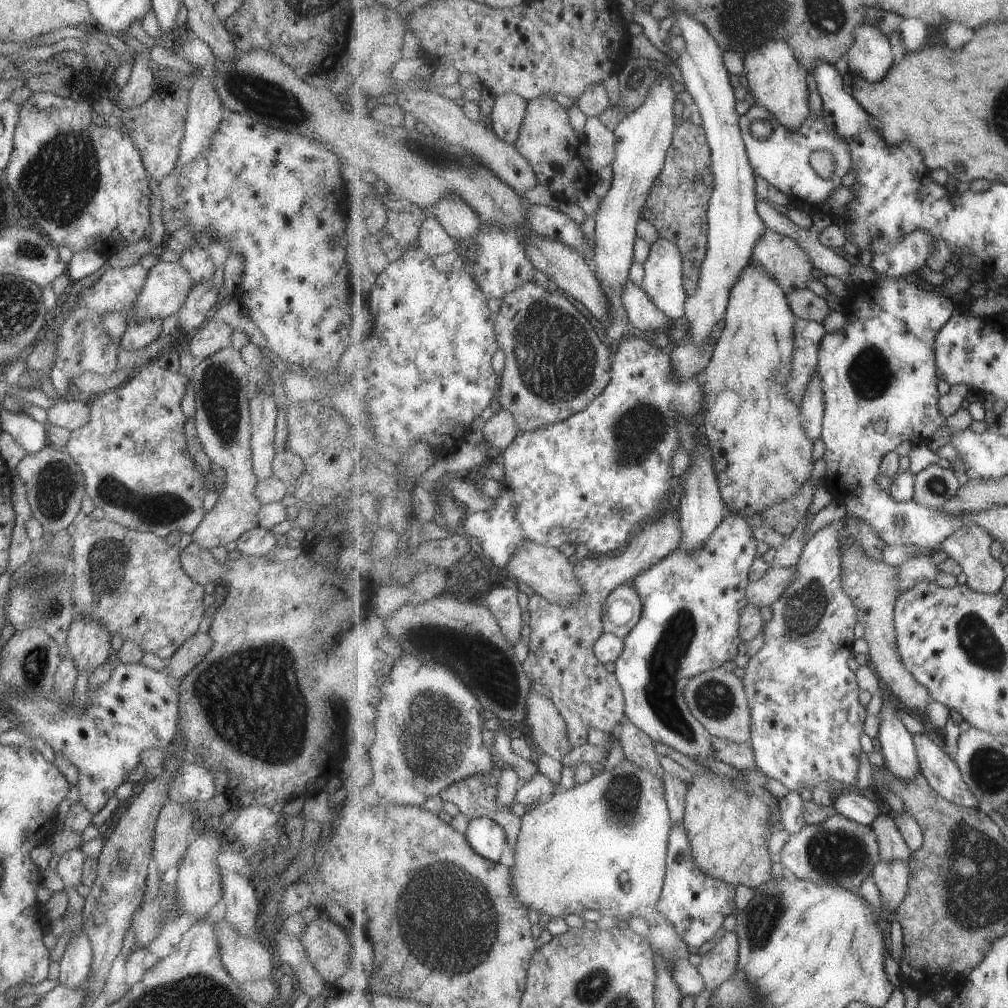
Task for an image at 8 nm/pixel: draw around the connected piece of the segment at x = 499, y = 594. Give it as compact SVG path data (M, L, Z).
M502 587L492 589L482 596L483 602L492 610L492 614L498 618L502 630L508 636L508 640L515 646L518 640L522 640L522 606L520 606L520 590L518 588Z

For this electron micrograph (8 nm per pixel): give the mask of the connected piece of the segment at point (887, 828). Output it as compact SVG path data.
M891 811L882 812L878 820L874 821L873 827L878 833L882 850L882 860L894 862L894 860L910 860L913 850L900 828Z

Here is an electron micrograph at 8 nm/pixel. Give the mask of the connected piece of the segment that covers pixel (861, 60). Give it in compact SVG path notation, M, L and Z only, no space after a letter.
M863 24L858 28L856 37L849 52L851 73L866 77L873 83L886 80L900 57L890 42L890 36L879 26Z

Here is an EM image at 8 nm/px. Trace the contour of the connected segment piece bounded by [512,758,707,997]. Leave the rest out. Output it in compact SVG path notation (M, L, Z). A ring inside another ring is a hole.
M628 758L618 768L612 768L612 770L599 769L597 775L592 780L581 785L576 784L573 789L561 790L554 796L547 797L544 803L534 805L533 809L523 816L520 842L518 842L518 848L515 853L515 864L512 867L514 874L516 874L516 878L514 878L514 890L516 890L516 896L518 896L520 902L528 904L532 910L535 910L539 914L548 914L551 918L565 917L570 914L581 916L586 910L598 910L601 914L614 916L617 919L631 918L633 916L645 919L651 925L648 935L651 937L657 952L660 952L659 956L662 956L670 964L670 968L674 970L674 978L676 978L680 990L684 992L684 997L700 996L707 989L707 980L704 974L700 972L699 966L694 966L692 960L690 960L693 953L690 950L691 946L686 942L685 938L682 938L682 934L676 930L676 926L670 922L670 918L658 908L658 902L660 902L665 888L667 860L674 824L675 820L673 819L666 794L665 778L654 774L654 772L650 772L650 770L644 770L642 766L636 766Z

